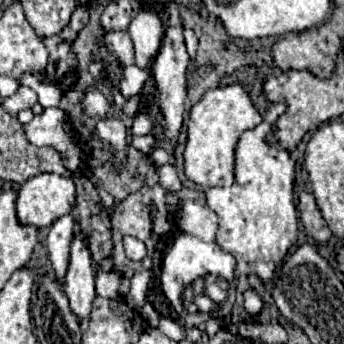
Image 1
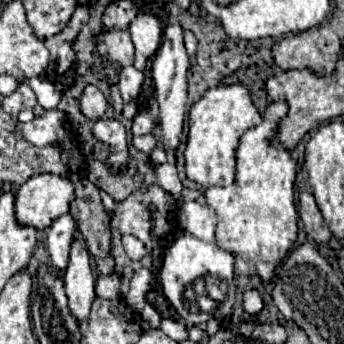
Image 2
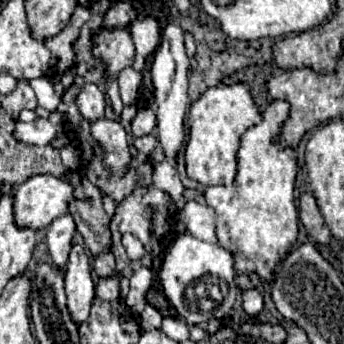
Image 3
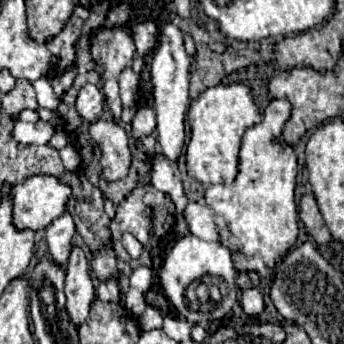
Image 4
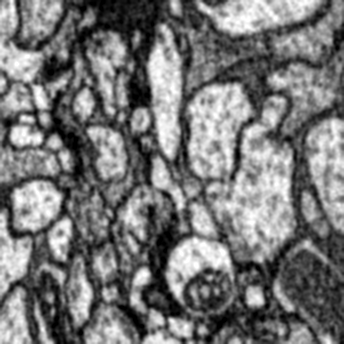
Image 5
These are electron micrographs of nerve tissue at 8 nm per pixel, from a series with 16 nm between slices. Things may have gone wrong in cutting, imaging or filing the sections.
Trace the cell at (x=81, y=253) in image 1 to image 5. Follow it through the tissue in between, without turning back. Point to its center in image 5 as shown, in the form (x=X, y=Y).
(x=81, y=289)

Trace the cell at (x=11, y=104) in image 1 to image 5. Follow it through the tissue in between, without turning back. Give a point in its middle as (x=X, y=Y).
(x=18, y=99)

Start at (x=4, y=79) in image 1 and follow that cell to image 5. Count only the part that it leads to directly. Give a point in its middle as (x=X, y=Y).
(x=0, y=83)

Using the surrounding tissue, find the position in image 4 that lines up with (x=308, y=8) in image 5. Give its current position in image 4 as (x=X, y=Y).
(x=315, y=14)

